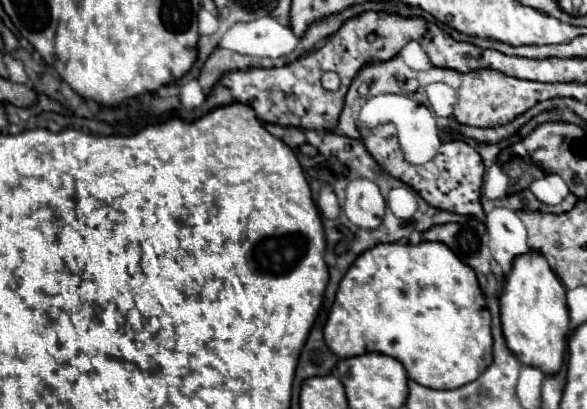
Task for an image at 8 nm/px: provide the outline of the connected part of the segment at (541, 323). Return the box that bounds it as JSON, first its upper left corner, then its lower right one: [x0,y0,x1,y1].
[499,250,569,374]

